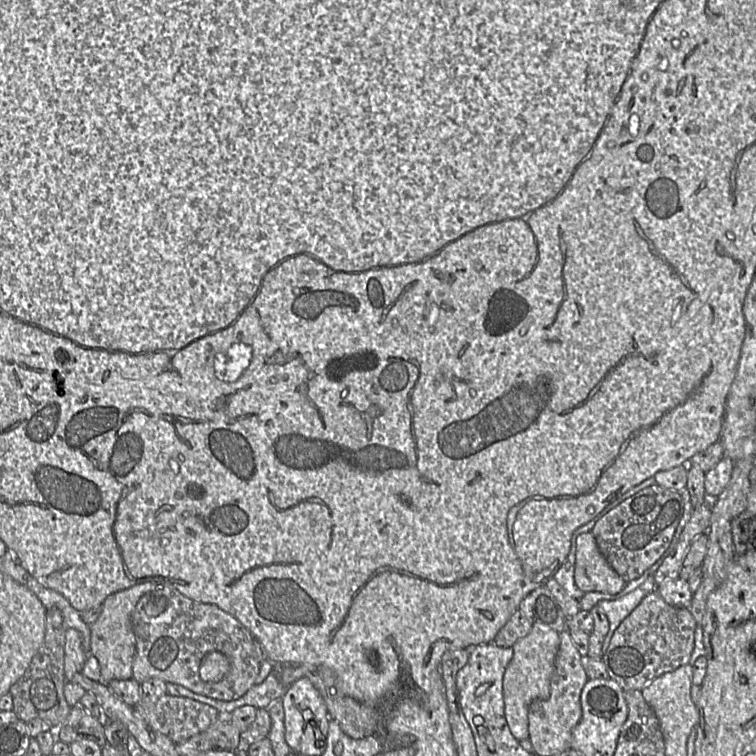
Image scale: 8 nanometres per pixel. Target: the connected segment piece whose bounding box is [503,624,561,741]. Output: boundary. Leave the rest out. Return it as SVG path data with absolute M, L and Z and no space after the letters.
M533 624L530 633L512 646L513 657L503 677L503 698L507 724L518 741L529 738L528 711L531 703L550 695L550 681L560 643L560 633Z

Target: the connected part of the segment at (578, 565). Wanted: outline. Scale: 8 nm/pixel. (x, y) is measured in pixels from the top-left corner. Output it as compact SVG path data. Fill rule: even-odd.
M591 531L576 540L574 581L584 593L619 593L627 584L600 552Z

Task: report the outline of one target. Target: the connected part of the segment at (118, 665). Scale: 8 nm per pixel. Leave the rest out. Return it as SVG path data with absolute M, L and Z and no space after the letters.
M143 582L130 588L109 595L102 603L102 612L90 625L90 654L95 656L100 665L101 680L107 684L111 680L127 680L133 675L132 665L136 652L136 639L132 627L132 615L139 599L147 592L156 589L158 584Z

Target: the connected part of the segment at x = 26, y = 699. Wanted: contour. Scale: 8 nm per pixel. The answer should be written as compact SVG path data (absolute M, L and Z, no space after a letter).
M57 608L46 609L45 637L43 644L32 658L25 673L10 687L13 711L24 722L39 718L57 728L68 717L71 706L64 696L66 681L64 674L65 630L63 616Z

